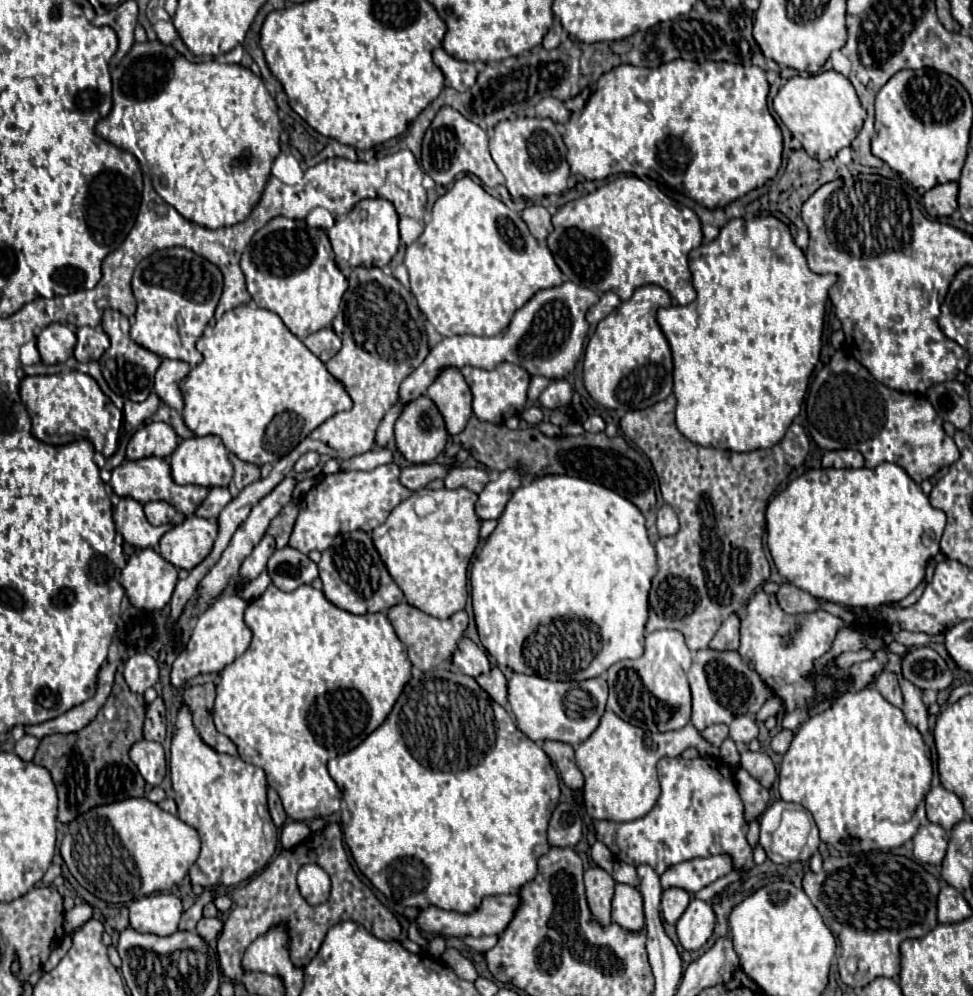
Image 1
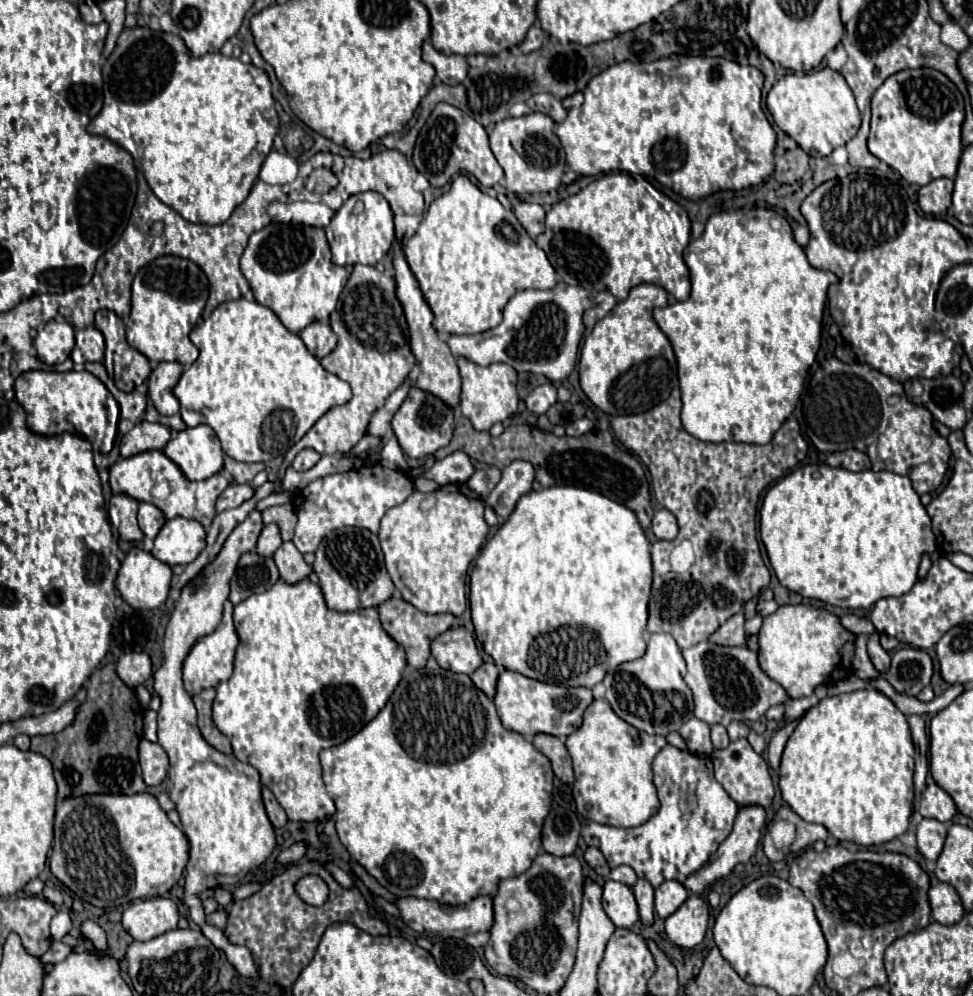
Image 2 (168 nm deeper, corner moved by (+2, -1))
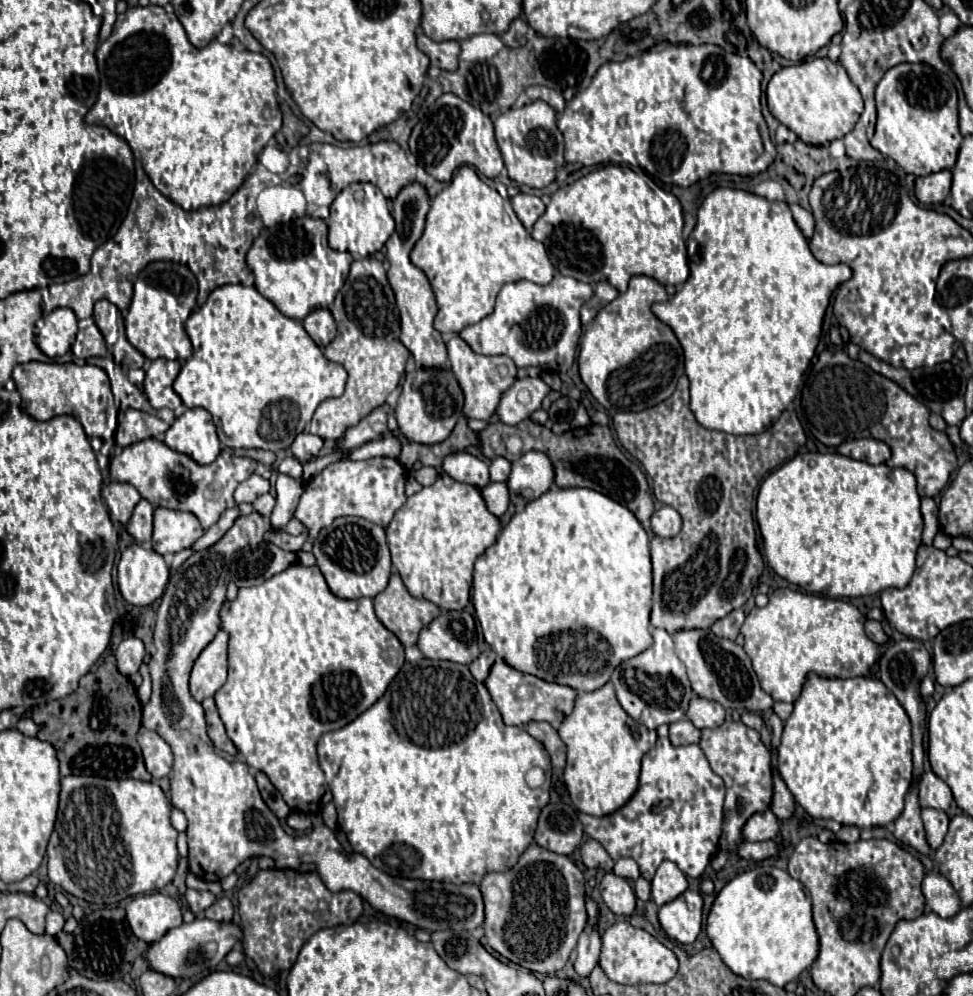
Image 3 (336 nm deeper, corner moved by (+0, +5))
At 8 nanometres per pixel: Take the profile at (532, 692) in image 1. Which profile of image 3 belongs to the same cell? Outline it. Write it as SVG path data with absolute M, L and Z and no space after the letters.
M500 657L494 661L490 675L484 681L488 693L492 695L492 701L496 703L502 719L506 725L526 725L530 721L546 721L550 725L560 725L564 717L568 717L572 713L572 705L576 699L576 691L566 687L566 685L558 685L558 683L548 683L542 681L534 675L526 675L522 671L512 669L510 665L506 665Z

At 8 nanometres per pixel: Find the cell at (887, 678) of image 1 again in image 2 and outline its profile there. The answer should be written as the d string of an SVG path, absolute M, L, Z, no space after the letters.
M878 633L870 635L870 639L868 639L868 655L870 655L878 673L886 673L890 669L890 655L880 647Z

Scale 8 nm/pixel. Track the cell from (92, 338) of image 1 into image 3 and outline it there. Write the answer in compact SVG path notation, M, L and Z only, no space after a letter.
M92 319L80 321L80 331L76 335L72 345L72 353L76 357L88 359L90 357L102 357L106 355L106 343L98 327Z

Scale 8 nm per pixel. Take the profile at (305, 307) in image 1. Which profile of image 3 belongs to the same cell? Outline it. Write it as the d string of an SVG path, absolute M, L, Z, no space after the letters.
M306 215L288 225L262 229L246 255L256 277L256 289L286 317L302 321L310 311L328 307L348 277L352 255L330 249L326 235L326 223Z

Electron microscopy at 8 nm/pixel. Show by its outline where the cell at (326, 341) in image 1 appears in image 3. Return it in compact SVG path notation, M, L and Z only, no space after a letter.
M314 309L304 319L304 329L318 347L326 347L336 335L336 323L328 309Z

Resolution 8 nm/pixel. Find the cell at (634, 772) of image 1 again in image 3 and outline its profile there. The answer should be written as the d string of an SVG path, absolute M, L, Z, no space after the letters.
M606 683L594 693L578 693L572 713L558 727L566 743L566 767L562 781L570 793L572 805L588 815L602 817L620 809L638 789L642 755L656 743L656 731L634 721L618 703L614 685Z

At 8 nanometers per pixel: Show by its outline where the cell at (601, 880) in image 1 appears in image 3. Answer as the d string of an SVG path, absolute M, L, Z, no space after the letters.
M588 899L586 901L586 909L588 909L588 925L582 931L580 939L578 939L578 947L576 947L576 971L578 975L586 977L590 973L590 969L594 969L594 965L598 963L598 955L600 955L600 933L598 933L598 905Z

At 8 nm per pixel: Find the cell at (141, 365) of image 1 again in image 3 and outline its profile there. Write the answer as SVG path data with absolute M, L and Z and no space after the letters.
M100 299L96 301L94 305L94 321L96 321L96 327L100 329L100 333L104 335L104 340L107 349L112 353L112 349L116 351L116 343L118 339L125 334L124 319L121 311L112 305L110 301L106 299Z

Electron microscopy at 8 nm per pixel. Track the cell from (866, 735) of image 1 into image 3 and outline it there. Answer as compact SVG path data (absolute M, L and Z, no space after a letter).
M808 673L792 715L784 721L778 747L778 771L796 797L796 803L814 819L834 819L842 825L882 827L896 821L904 807L904 795L912 779L910 719L894 693L880 679L850 677L828 679Z

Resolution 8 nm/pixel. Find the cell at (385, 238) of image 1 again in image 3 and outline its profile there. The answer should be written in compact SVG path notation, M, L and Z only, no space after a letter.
M352 183L344 187L332 201L330 217L326 223L328 223L328 241L332 249L358 253L362 257L380 251L386 239L394 233L394 219L388 209L388 199L372 183Z

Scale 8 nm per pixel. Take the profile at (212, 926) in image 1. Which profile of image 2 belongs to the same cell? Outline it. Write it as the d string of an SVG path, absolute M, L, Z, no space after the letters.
M218 909L218 911L214 911L212 915L206 915L206 923L208 925L214 925L216 929L224 929L226 927L226 911L224 909Z

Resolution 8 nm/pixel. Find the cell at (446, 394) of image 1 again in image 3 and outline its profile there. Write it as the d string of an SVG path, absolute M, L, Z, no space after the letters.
M418 181L404 185L402 191L392 199L392 217L396 221L396 231L386 241L386 259L390 265L388 267L388 281L392 285L394 295L398 297L396 305L400 311L400 325L402 325L400 341L414 355L416 365L446 365L448 363L446 345L442 341L442 335L432 327L432 321L438 313L438 307L436 307L436 299L434 299L430 281L410 261L410 251L414 249L416 241L422 237L428 209L430 209L428 189Z

